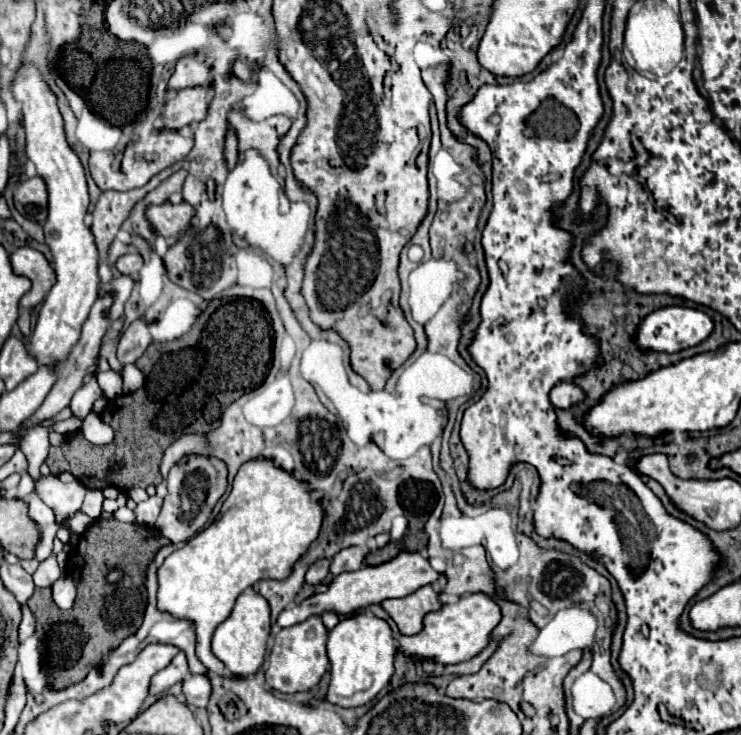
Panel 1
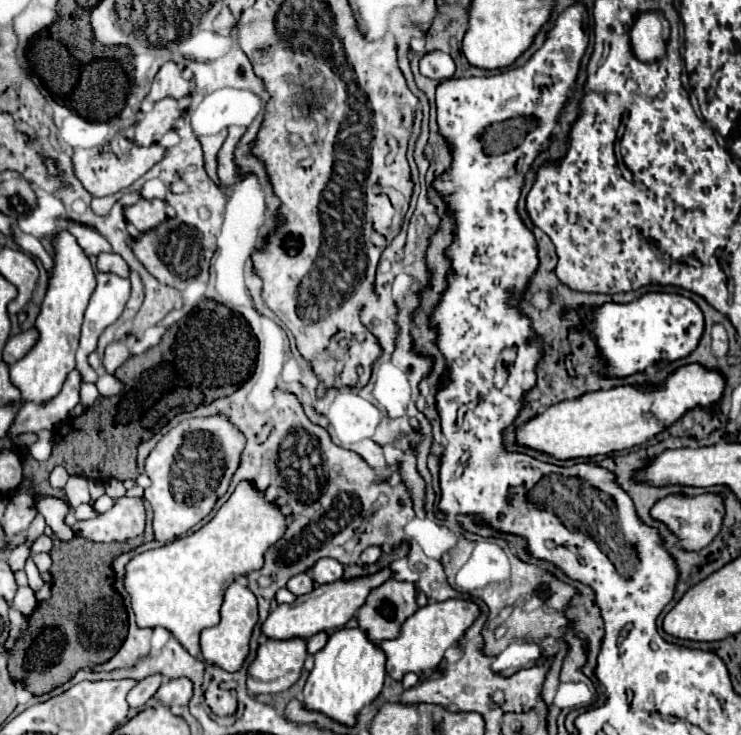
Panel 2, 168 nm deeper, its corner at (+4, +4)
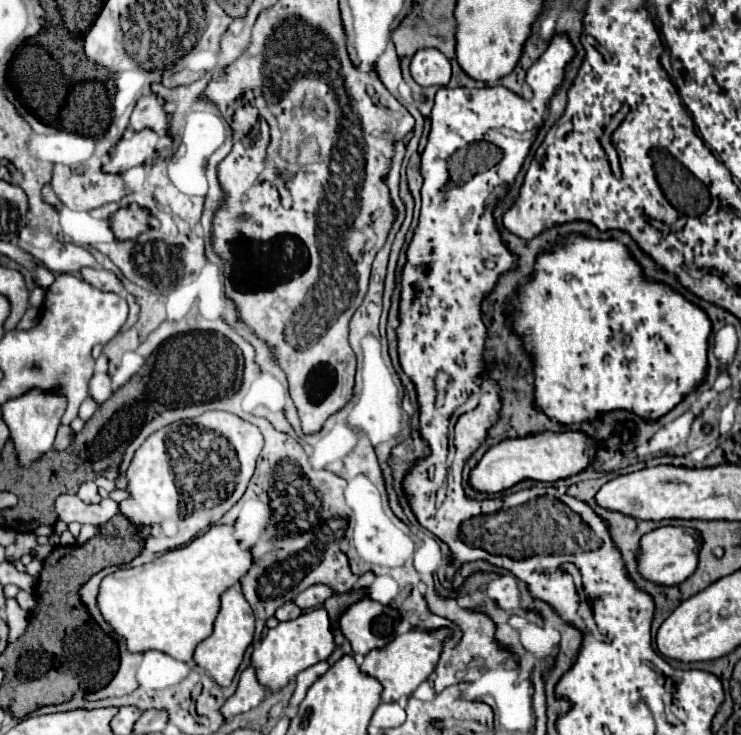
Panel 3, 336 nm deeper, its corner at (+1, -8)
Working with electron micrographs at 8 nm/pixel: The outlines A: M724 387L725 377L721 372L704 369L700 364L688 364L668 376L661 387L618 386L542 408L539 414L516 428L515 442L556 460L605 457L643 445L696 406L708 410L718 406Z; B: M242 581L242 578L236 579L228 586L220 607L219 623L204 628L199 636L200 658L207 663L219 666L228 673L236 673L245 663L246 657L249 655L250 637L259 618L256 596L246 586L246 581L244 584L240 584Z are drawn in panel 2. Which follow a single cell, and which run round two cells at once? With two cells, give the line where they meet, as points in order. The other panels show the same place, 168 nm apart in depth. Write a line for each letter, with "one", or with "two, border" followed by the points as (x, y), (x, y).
A: one
B: one

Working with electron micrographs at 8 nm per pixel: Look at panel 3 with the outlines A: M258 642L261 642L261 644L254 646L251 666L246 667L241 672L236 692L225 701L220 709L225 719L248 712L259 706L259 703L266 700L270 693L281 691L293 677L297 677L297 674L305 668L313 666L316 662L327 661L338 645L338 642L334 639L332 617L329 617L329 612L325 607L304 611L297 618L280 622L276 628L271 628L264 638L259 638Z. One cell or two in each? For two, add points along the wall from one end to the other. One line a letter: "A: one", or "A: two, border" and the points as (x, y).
A: two, border (252, 664), (256, 677), (270, 692)

